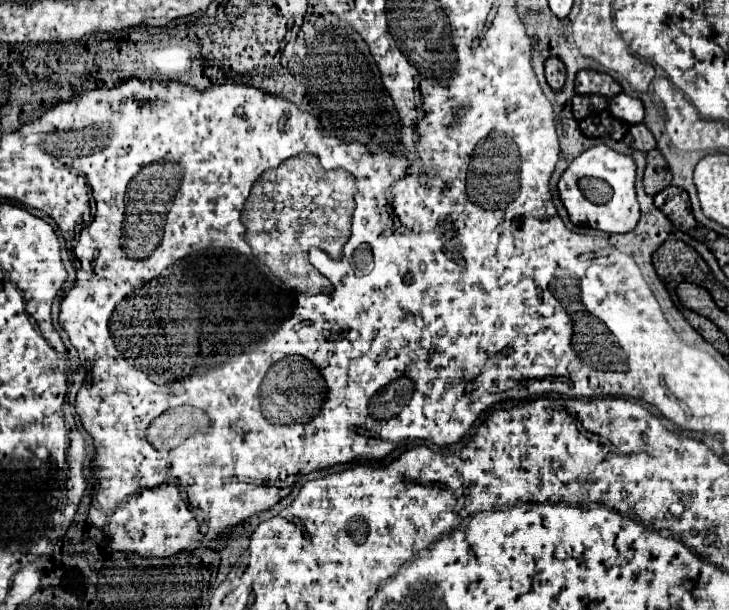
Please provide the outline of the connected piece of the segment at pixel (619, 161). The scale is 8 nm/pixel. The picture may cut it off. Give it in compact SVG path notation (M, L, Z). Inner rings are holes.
M599 144L599 146L593 146L585 152L581 152L567 166L567 170L561 174L559 184L557 184L557 192L559 192L559 198L561 198L563 206L567 208L573 224L585 224L589 228L597 228L597 230L603 230L607 234L631 232L637 226L639 204L637 204L637 198L635 198L635 162L631 160L631 156L619 154L605 144ZM583 176L593 176L593 178L605 180L613 188L613 198L603 206L595 206L591 202L587 202L583 198L579 186L577 186L577 180L583 178Z

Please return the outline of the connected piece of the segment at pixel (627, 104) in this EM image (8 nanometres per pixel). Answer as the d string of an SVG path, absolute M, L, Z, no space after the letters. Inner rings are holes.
M625 92L613 96L609 100L609 110L619 120L625 120L627 124L639 124L643 122L643 102L639 98L631 98Z

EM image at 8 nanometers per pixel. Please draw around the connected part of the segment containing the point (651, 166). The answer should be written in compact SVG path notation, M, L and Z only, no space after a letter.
M659 150L647 152L647 168L643 174L643 186L649 196L655 196L661 192L665 186L671 184L671 172L667 168L665 158L661 156Z

